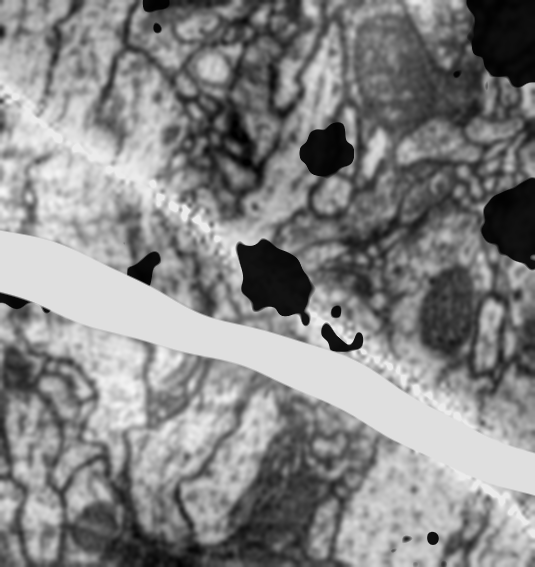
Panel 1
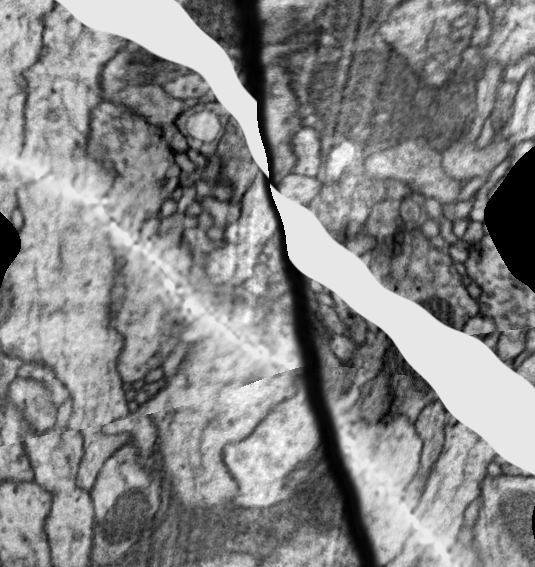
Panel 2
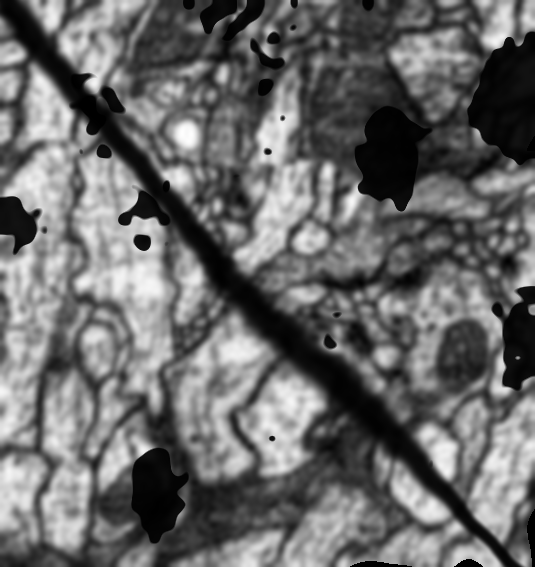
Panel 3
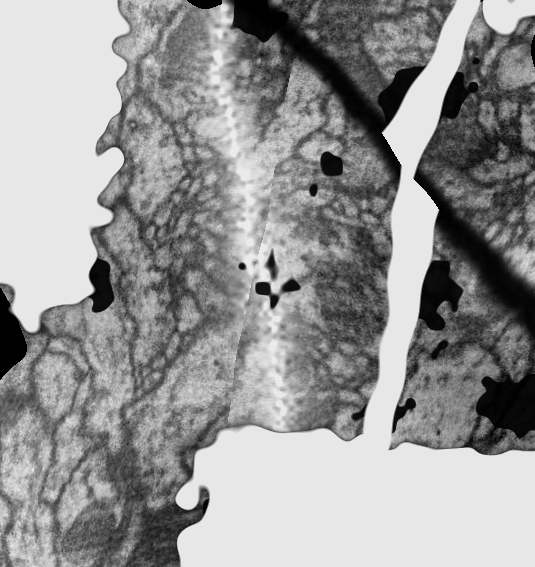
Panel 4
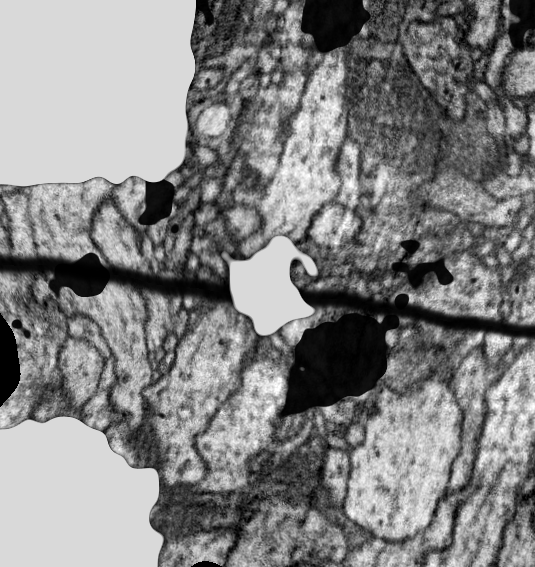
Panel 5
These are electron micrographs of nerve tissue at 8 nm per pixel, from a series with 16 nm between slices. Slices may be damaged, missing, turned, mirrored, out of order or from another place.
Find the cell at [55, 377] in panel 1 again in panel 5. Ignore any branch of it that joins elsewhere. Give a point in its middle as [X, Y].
[83, 368]

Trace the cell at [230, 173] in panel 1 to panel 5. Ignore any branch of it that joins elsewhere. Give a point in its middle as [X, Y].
[240, 220]

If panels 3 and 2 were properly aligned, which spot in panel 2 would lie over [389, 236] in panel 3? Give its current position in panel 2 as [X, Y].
[376, 191]

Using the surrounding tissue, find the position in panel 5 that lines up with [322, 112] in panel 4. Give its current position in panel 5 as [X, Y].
[333, 173]

